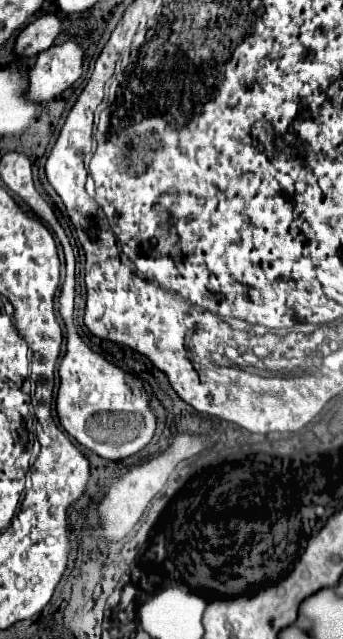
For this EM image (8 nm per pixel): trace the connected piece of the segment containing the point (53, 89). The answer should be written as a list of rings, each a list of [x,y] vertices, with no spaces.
[[[75,41],[51,45],[39,53],[35,65],[29,69],[29,87],[25,97],[35,103],[45,103],[59,97],[69,85],[81,77],[83,47]]]

